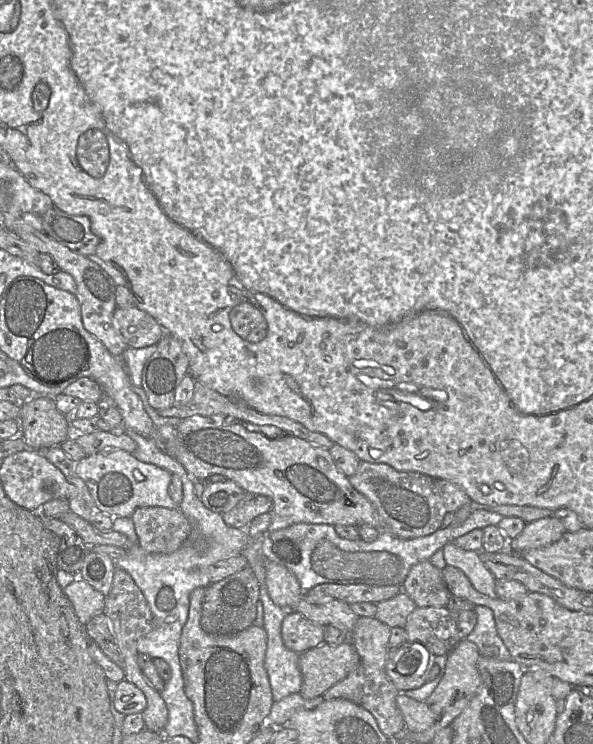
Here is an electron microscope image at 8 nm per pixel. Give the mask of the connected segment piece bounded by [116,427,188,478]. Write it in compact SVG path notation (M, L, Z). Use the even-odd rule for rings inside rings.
M120 428L116 435L126 434L133 439L137 447L132 455L139 461L154 464L164 470L169 471L172 475L187 477L185 468L169 455L161 452L150 438L145 438L126 428Z

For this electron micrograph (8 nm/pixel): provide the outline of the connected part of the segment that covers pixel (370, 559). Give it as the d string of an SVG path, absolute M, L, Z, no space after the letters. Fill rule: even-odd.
M476 507L472 511L472 513L469 515L469 517L460 524L451 524L450 526L447 526L447 527L441 527L429 535L420 536L420 537L411 538L411 539L402 539L400 537L395 536L394 534L392 534L391 532L389 532L387 530L382 530L379 537L373 542L365 542L362 539L349 540L349 539L340 537L337 534L337 532L335 531L335 526L330 525L330 524L297 523L297 524L290 525L283 529L279 529L279 530L272 531L272 532L267 532L260 539L255 539L255 540L261 540L261 551L262 551L262 554L264 555L264 557L266 558L266 560L276 562L280 565L285 566L287 569L289 569L296 576L303 592L305 592L305 593L308 592L313 587L315 587L316 585L323 584L323 583L367 584L367 585L372 585L372 586L401 585L403 583L403 581L405 580L406 576L408 575L412 566L414 566L415 564L417 564L419 562L429 560L430 557L437 550L442 549L445 544L453 541L455 538L462 536L476 528L483 529L484 527L486 527L488 525L497 525L503 517L504 516L492 511L490 508Z

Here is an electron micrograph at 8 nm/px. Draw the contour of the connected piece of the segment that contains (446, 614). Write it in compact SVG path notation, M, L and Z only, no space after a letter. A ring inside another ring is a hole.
M416 606L404 628L407 641L423 644L436 656L447 655L463 639L453 613L446 606Z

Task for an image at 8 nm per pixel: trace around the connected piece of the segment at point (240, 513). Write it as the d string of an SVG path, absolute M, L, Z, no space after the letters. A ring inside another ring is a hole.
M246 494L241 502L222 515L227 525L238 529L246 529L254 518L271 512L272 509L273 501L271 498L258 494Z

